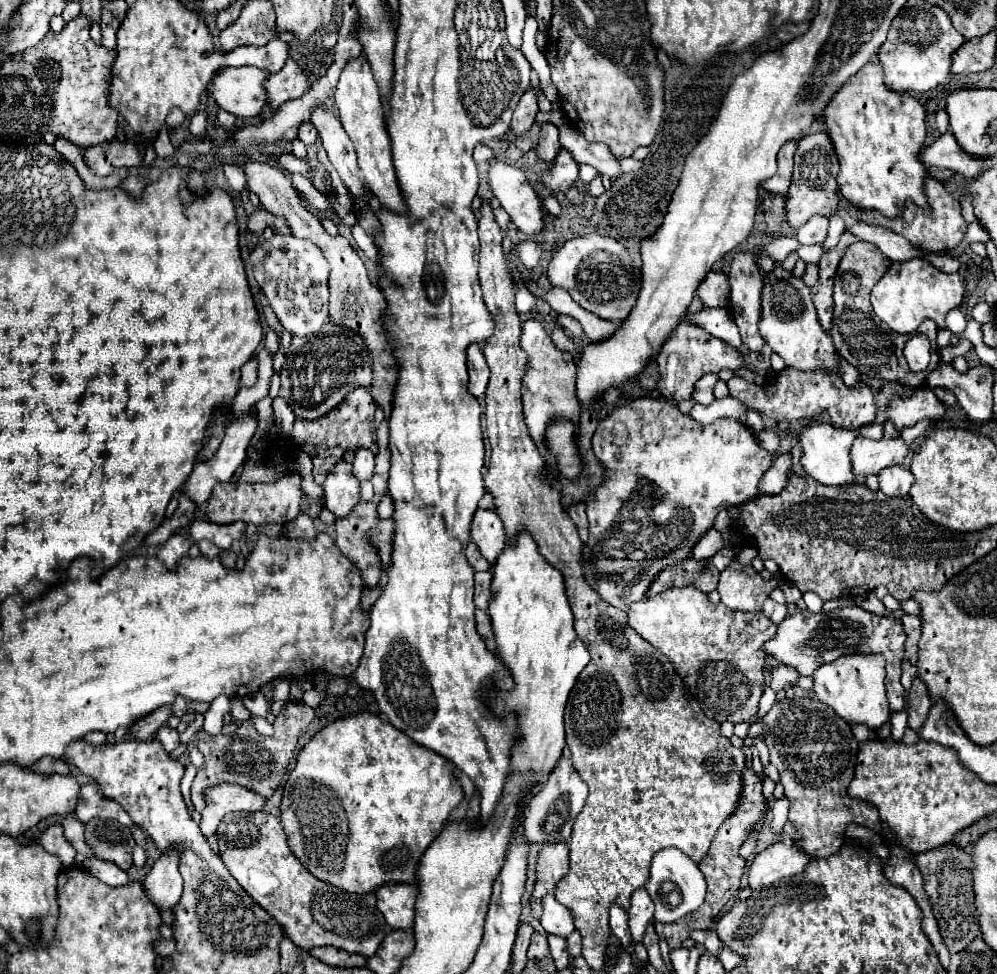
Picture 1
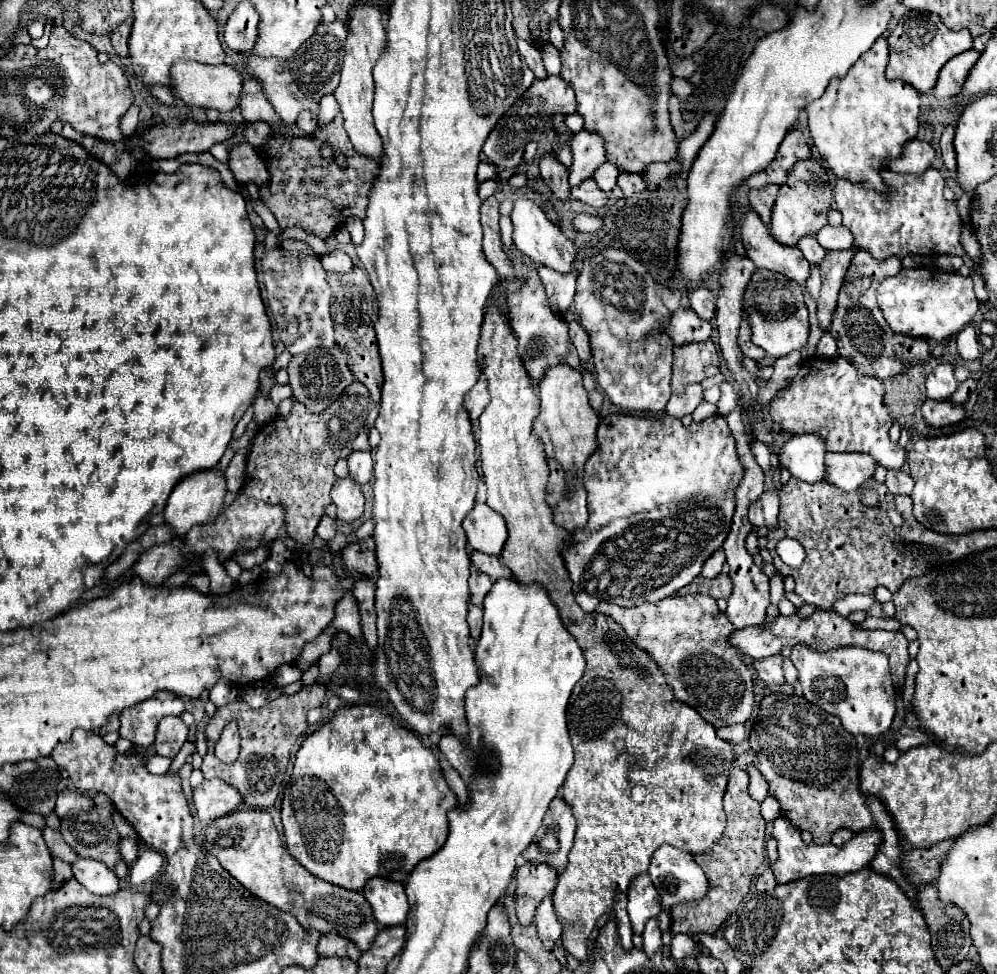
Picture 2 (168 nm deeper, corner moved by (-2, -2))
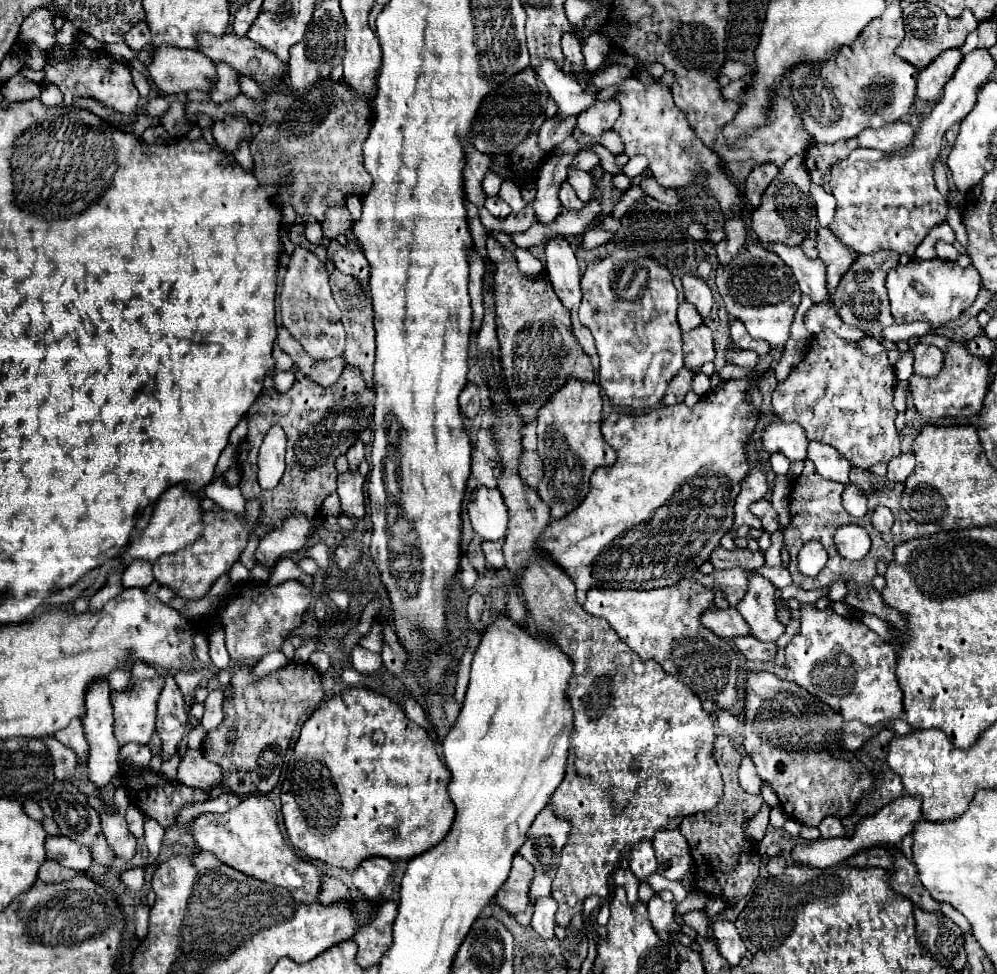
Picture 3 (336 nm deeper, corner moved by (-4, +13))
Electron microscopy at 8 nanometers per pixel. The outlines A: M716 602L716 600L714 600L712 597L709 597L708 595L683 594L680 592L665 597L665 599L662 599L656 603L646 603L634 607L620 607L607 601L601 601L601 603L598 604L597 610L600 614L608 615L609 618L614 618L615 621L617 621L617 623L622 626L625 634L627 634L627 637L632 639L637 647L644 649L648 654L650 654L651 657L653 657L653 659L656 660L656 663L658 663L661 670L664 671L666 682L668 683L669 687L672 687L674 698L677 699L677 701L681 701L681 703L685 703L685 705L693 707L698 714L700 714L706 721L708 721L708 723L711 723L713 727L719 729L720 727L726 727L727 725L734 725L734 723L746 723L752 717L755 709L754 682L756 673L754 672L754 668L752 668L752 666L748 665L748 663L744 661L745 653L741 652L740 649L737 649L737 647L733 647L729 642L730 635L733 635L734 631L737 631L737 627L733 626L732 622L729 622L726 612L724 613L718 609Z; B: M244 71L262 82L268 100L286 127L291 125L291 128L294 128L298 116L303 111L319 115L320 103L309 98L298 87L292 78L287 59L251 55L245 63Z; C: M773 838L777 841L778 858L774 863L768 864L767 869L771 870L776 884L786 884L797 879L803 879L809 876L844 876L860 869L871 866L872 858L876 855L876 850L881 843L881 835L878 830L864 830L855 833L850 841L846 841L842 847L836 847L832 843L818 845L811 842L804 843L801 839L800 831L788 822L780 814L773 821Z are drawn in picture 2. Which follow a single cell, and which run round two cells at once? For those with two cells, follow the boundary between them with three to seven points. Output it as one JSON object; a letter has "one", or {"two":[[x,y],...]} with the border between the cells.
{"A":"one","B":"one","C":"one"}

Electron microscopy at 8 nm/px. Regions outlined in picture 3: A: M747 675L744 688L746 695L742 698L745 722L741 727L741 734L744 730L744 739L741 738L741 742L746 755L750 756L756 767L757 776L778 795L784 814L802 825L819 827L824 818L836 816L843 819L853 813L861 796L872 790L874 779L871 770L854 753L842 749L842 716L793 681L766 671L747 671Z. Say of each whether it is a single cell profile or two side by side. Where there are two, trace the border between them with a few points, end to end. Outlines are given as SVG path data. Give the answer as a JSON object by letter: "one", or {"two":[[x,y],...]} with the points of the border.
{"A":"one"}

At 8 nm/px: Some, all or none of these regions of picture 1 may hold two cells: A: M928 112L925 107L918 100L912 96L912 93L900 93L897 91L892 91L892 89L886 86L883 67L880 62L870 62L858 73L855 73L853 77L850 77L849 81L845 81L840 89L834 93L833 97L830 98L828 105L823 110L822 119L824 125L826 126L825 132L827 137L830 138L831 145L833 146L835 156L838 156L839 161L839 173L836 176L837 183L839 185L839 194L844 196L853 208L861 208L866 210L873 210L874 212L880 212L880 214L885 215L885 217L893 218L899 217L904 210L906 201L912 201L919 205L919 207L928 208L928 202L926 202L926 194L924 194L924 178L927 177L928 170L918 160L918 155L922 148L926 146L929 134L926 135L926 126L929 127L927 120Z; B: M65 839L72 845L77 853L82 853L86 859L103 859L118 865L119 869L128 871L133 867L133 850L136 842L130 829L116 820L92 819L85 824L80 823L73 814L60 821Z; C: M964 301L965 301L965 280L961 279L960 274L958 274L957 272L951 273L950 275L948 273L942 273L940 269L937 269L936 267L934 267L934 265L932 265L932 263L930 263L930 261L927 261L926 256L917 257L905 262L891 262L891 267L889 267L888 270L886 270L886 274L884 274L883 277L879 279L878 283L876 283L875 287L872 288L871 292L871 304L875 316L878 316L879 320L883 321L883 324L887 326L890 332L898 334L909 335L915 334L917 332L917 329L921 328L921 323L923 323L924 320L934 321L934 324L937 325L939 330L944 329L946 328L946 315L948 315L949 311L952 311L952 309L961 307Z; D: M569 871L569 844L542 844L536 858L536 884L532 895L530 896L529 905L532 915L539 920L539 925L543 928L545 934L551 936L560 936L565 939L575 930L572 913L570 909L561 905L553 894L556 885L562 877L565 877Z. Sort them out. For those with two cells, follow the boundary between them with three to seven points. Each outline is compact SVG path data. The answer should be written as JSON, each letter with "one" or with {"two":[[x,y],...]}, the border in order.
{"A":"one","B":{"two":[[85,824],[83,831],[85,842],[95,856]]},"C":"one","D":{"two":[[552,894],[547,893],[541,899],[542,911],[539,919]]}}

